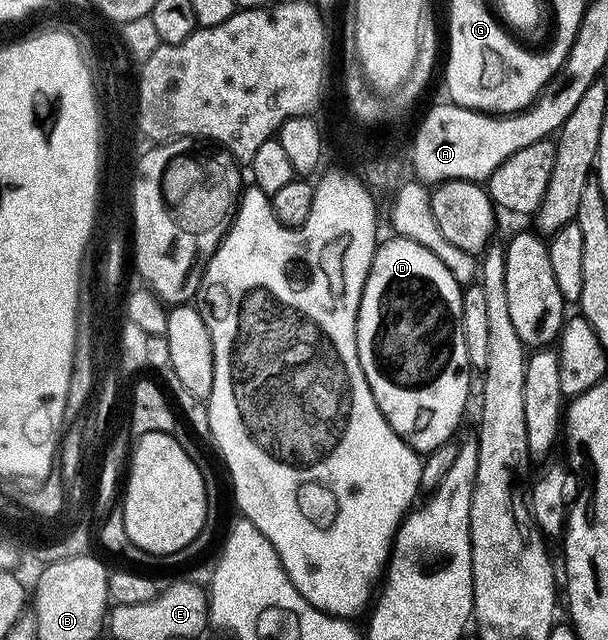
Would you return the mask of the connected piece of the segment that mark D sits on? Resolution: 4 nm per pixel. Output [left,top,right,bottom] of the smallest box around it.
[357,237,473,457]

